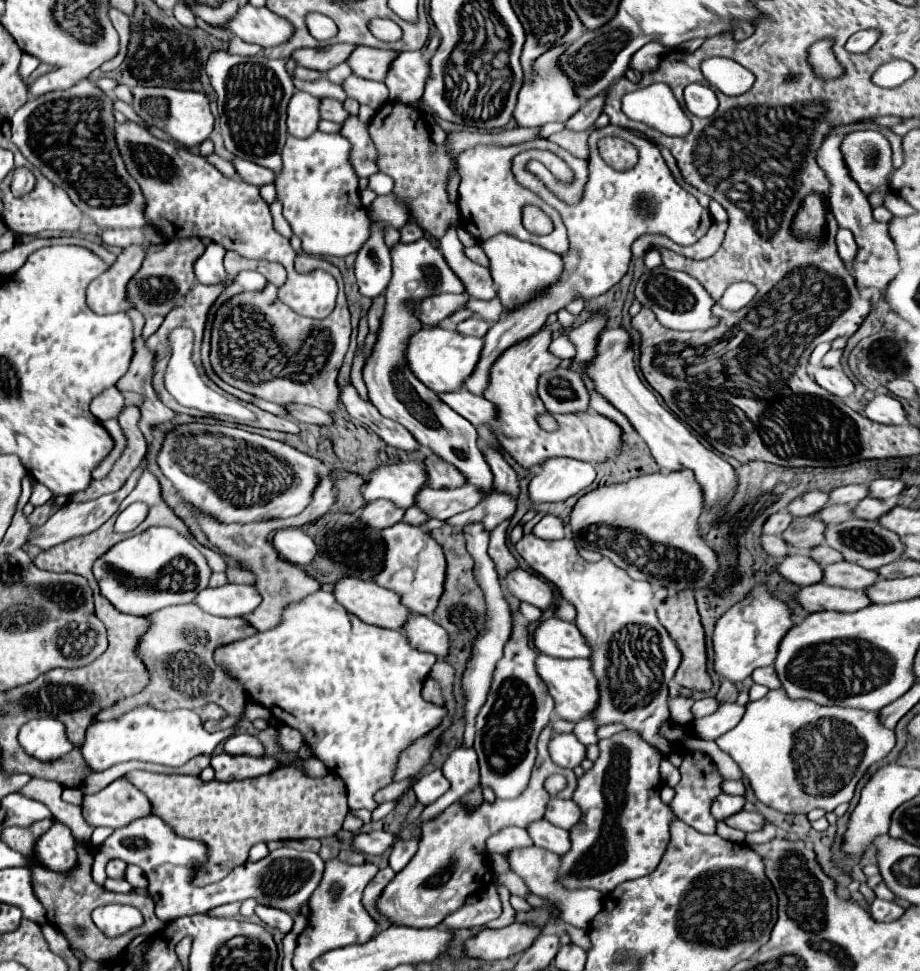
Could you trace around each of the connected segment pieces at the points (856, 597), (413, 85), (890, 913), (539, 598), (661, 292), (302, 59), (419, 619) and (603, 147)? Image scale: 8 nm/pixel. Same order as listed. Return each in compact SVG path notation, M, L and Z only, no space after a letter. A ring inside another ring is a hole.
M824 582L800 588L796 598L808 612L820 612L820 610L856 612L856 610L872 604L864 590L836 588L836 586L828 586Z
M400 52L394 60L384 84L390 90L390 100L414 104L424 94L428 80L428 60L422 52Z
M876 898L870 906L870 914L874 920L878 922L892 922L892 920L898 920L902 916L904 908L896 902L886 902L886 900L880 900Z
M514 570L510 576L504 580L504 586L508 588L510 596L518 598L520 602L528 602L540 610L554 608L554 596L552 588L538 576L528 574L526 570Z
M658 266L654 270L646 270L638 284L636 284L636 300L644 306L650 308L656 318L660 320L662 326L672 328L672 330L708 330L714 326L714 318L710 316L710 306L712 300L708 292L696 282L690 274L678 272L678 270L668 270L664 266Z
M334 44L326 48L300 48L292 54L292 58L300 66L306 66L318 72L328 72L334 66L346 62L348 56L352 54L352 48L356 48L356 44Z
M412 614L404 624L402 632L408 636L412 648L430 652L438 660L444 660L448 656L448 648L450 648L448 632L444 632L444 628L440 628L432 618Z
M602 138L598 142L598 152L602 160L614 170L628 170L638 162L636 148L622 138Z

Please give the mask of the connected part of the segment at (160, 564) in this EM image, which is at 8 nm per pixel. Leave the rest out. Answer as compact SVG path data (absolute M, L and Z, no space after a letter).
M148 528L142 534L136 534L132 538L118 542L102 558L98 558L94 562L92 572L94 572L94 578L98 580L100 592L108 600L112 600L112 604L120 612L136 614L136 616L148 616L166 606L194 602L198 592L208 588L208 582L212 576L212 570L210 570L206 558L194 548L194 544L190 540L186 540L182 534L178 534L172 528Z

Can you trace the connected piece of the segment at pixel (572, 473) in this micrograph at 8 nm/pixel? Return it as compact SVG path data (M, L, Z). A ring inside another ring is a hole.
M550 458L542 466L542 472L536 474L528 486L532 504L562 502L588 488L596 478L594 466L582 460Z

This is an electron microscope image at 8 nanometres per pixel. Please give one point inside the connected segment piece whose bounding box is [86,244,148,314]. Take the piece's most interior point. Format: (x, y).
(106, 294)

